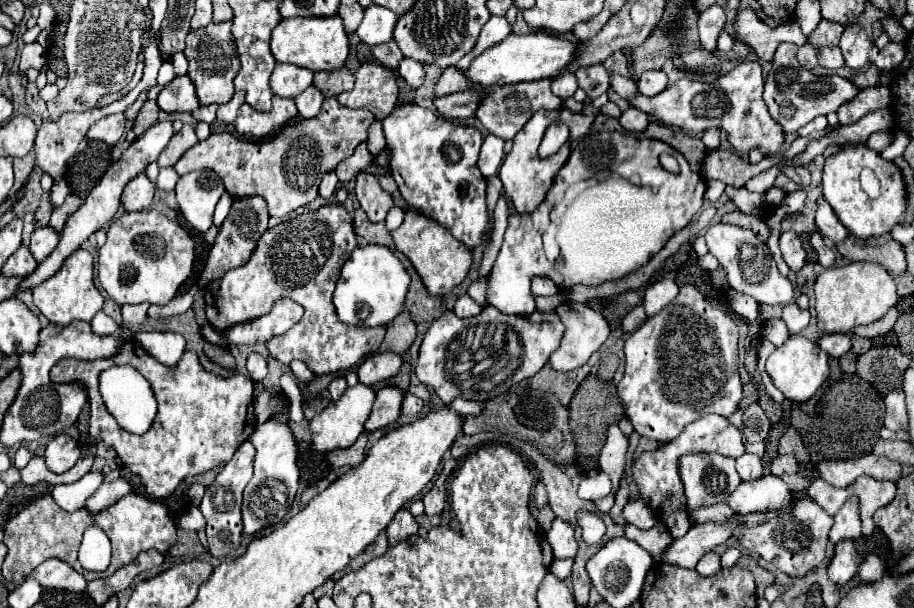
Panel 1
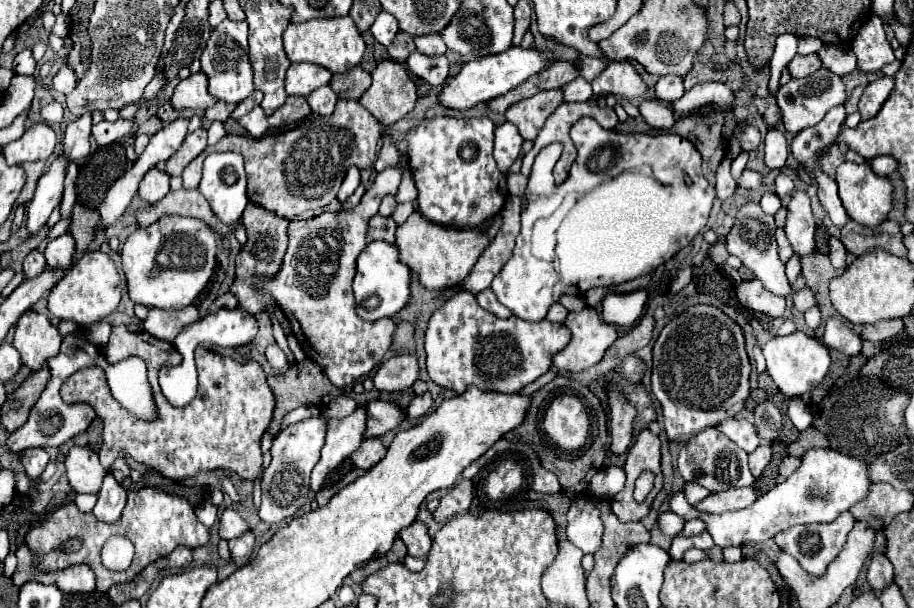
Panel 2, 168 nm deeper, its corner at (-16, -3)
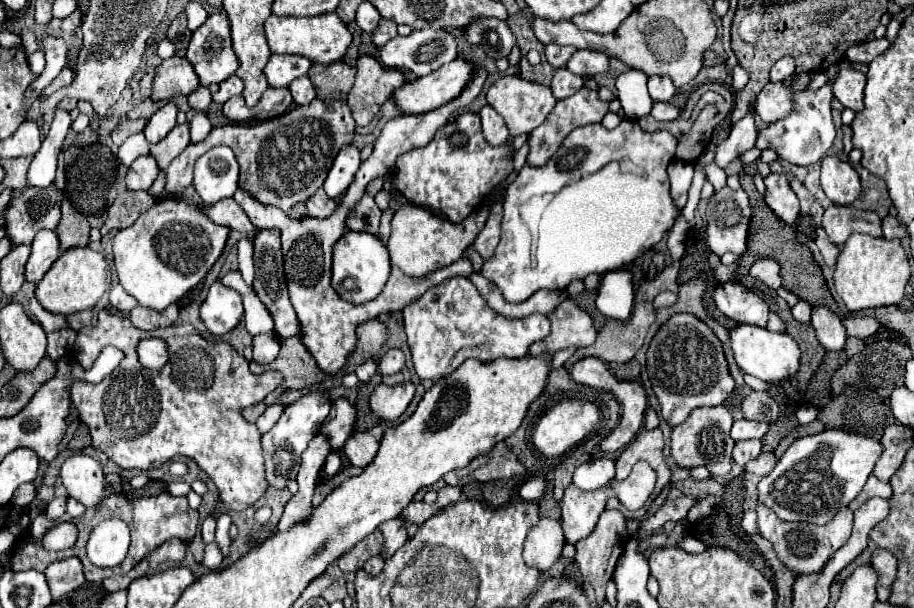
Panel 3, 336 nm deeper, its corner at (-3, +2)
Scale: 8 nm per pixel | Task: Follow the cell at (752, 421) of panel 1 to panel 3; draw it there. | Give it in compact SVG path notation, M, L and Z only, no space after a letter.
M753 391L751 395L747 395L741 409L745 419L763 421L763 423L775 423L779 415L779 405L765 391Z

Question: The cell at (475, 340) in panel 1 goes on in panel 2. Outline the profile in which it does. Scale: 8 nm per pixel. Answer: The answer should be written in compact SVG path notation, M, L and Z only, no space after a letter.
M468 290L454 294L436 308L424 334L430 378L438 386L454 390L456 394L462 394L468 386L506 394L520 392L552 366L552 354L564 350L568 342L570 330L564 324L548 320L528 322L516 316L506 320L496 318L494 314L488 314L488 310L484 310Z

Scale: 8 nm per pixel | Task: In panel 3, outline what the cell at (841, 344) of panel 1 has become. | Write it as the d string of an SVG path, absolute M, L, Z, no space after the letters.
M825 305L813 307L811 325L815 327L817 339L827 351L841 351L845 347L845 341L847 341L845 325L829 307Z

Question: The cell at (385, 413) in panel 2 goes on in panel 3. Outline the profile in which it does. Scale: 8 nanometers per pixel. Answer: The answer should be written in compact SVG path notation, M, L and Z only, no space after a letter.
M341 397L333 401L331 413L327 415L327 421L323 423L321 431L331 437L331 447L335 451L339 451L345 445L345 441L353 435L355 419L357 419L357 407L349 399Z

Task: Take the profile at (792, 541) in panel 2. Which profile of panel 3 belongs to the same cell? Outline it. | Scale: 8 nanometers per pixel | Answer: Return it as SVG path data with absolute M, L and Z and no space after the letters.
M757 503L757 517L759 517L757 523L759 523L761 535L773 543L773 549L781 559L781 563L787 565L787 569L791 569L797 575L811 575L811 573L817 573L827 563L827 559L847 541L847 537L851 535L853 513L847 507L839 509L839 513L827 525L787 523L777 519L777 515L771 513L771 509Z

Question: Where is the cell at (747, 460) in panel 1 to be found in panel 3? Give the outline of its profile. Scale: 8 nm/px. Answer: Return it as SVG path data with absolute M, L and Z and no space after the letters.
M747 439L735 443L733 449L733 461L737 465L747 465L751 459L755 459L761 453L761 441L759 439Z

